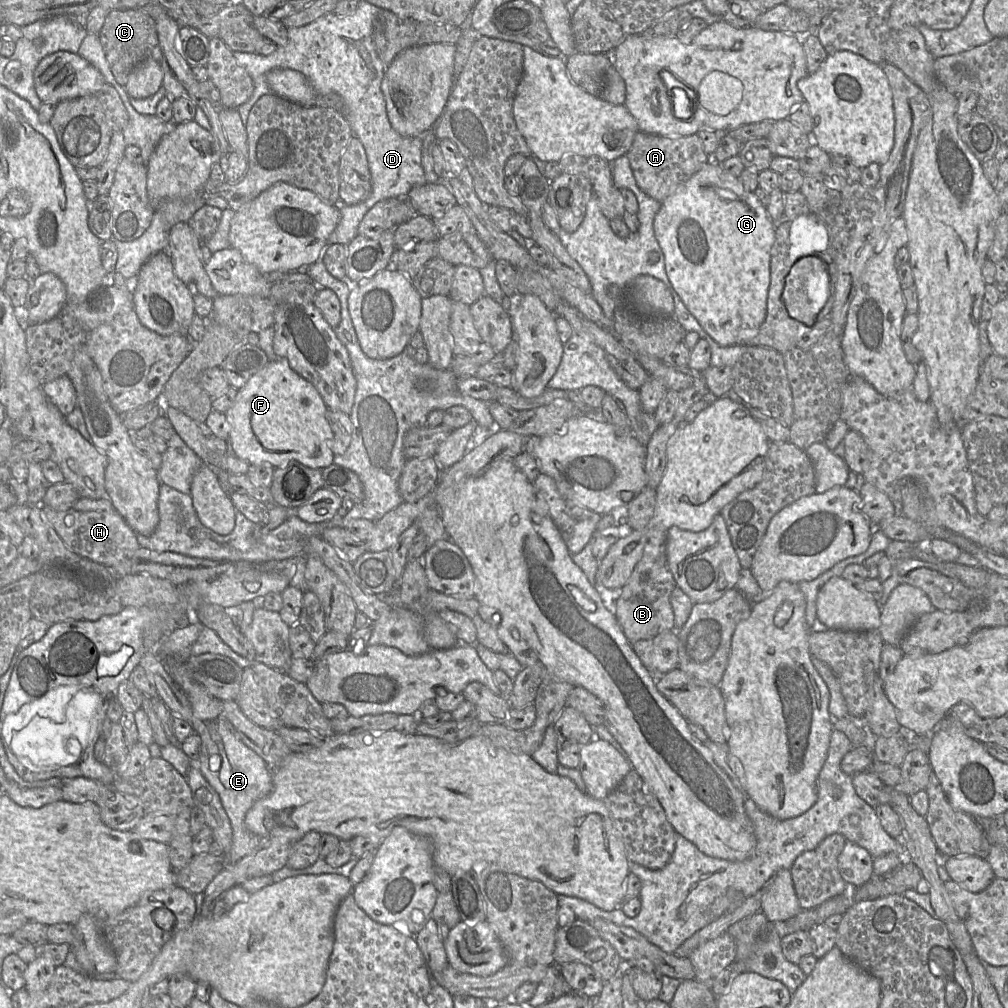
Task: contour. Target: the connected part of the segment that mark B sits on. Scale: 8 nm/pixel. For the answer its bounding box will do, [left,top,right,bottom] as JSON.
[611,531,676,644]

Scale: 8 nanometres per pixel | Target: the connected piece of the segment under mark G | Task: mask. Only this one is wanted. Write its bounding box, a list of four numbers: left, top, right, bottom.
[653,163,775,347]

